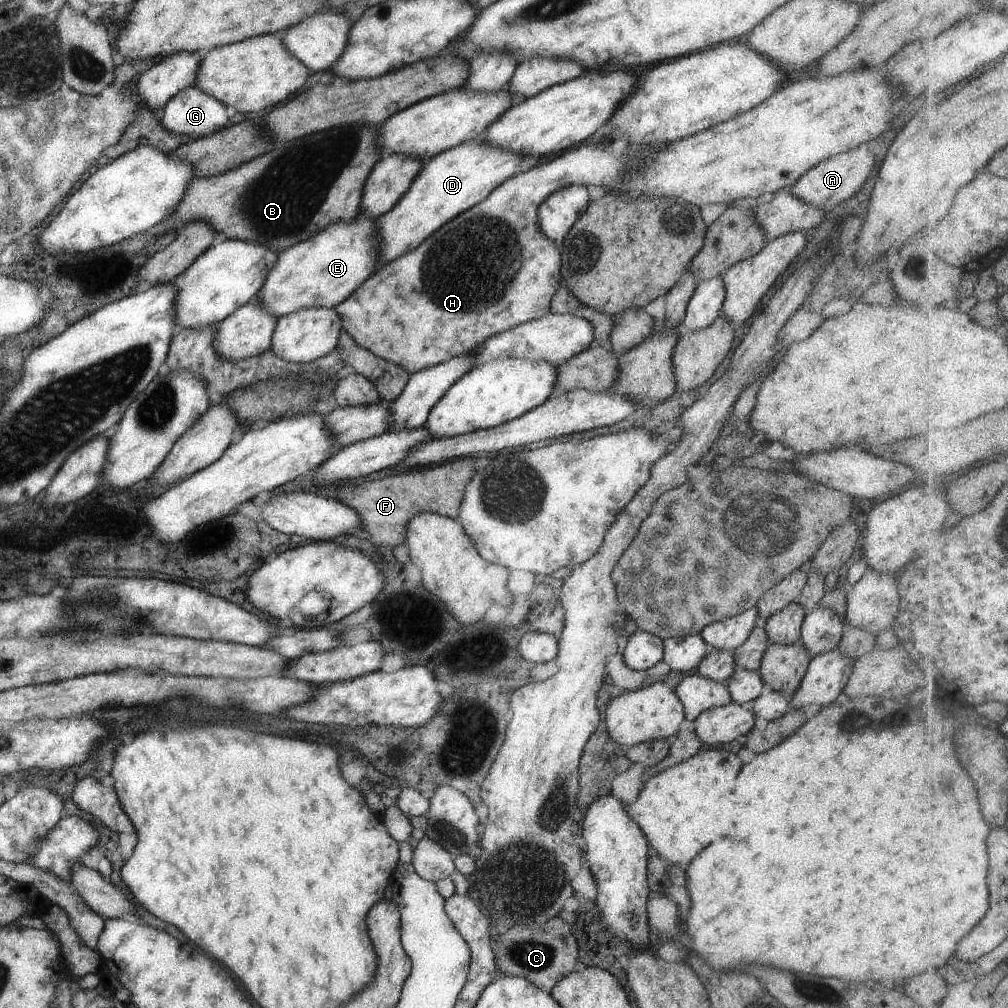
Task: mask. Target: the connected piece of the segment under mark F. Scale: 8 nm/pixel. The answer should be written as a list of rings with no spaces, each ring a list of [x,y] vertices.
[[[474,456],[460,457],[456,460],[451,459],[447,464],[441,463],[431,467],[423,467],[423,470],[411,468],[409,472],[395,474],[395,476],[390,475],[379,481],[364,481],[355,486],[347,484],[345,488],[349,488],[349,490],[343,490],[337,496],[341,496],[341,502],[348,507],[353,507],[360,516],[362,528],[359,529],[359,536],[361,538],[367,536],[372,544],[387,544],[387,546],[394,547],[404,542],[407,521],[417,513],[435,513],[456,520],[464,486],[476,470],[474,459]]]

